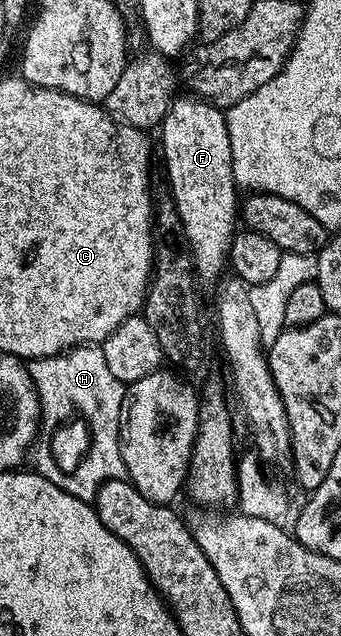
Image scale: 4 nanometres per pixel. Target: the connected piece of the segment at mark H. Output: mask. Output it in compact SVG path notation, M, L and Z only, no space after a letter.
M80 346L69 352L61 352L58 356L46 356L43 360L34 361L29 368L31 381L39 392L40 409L42 413L62 416L67 407L75 408L84 423L89 424L91 439L105 442L103 454L111 454L111 460L91 460L91 470L85 470L87 477L80 484L82 491L93 494L100 486L109 480L121 480L127 475L121 468L124 460L120 456L119 426L120 410L124 404L126 385L122 384L120 375L105 362L105 354L99 346Z

